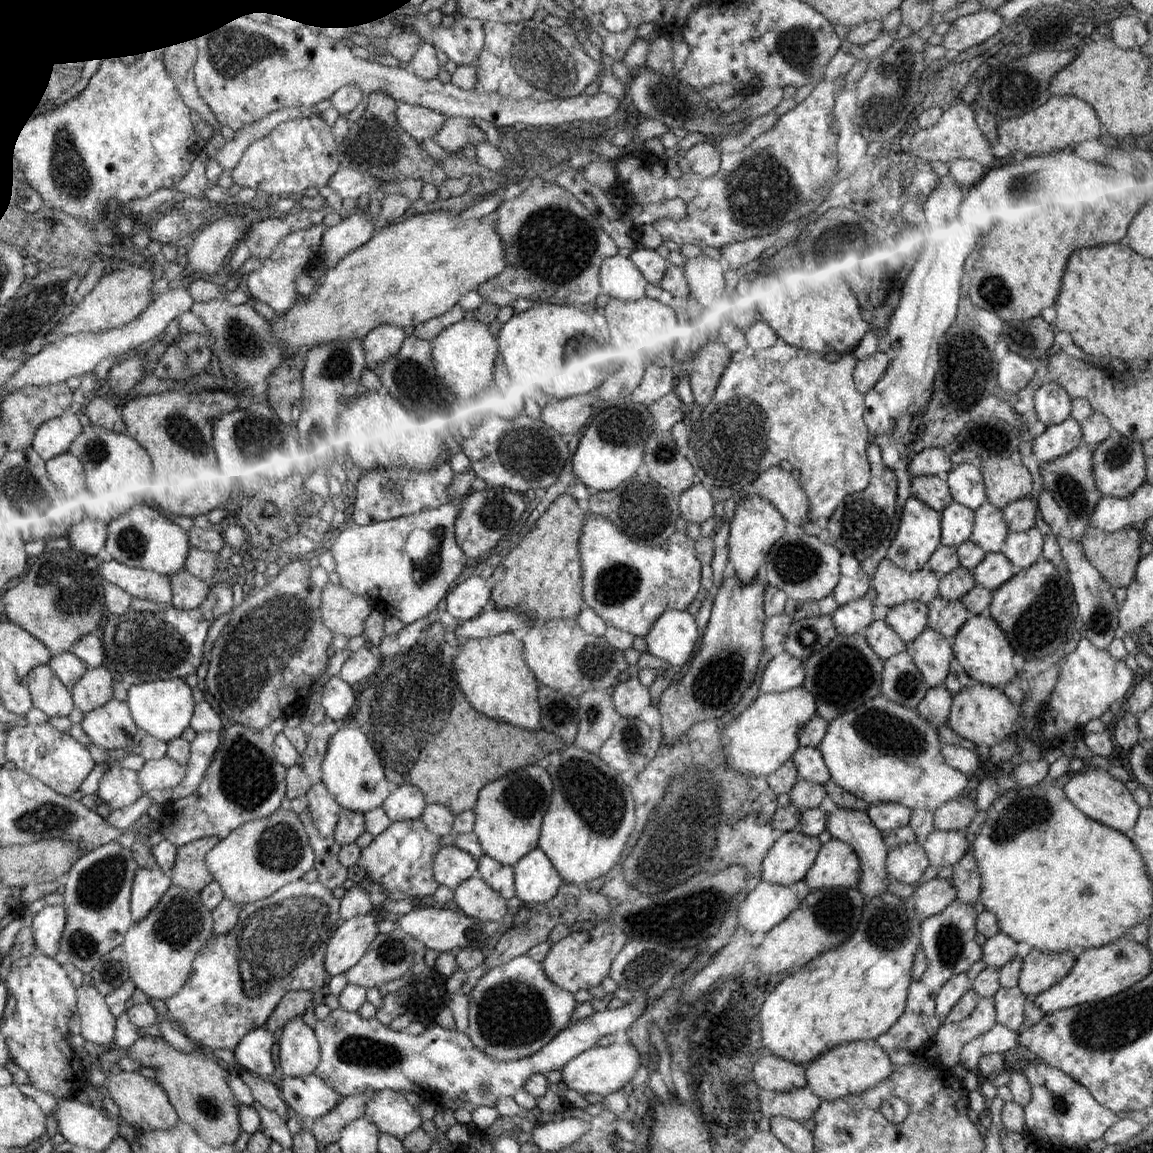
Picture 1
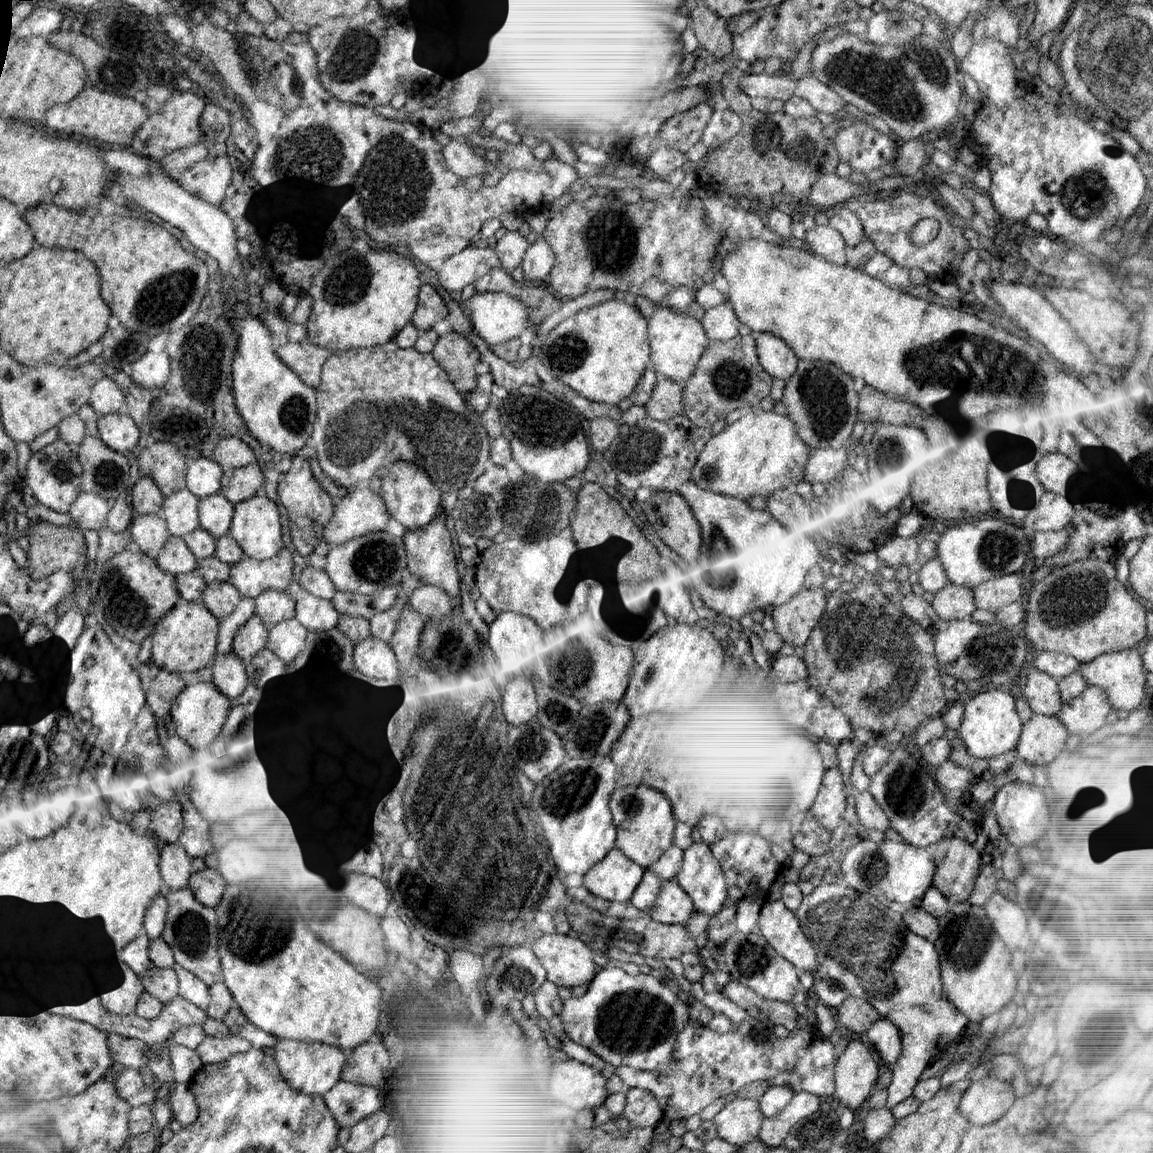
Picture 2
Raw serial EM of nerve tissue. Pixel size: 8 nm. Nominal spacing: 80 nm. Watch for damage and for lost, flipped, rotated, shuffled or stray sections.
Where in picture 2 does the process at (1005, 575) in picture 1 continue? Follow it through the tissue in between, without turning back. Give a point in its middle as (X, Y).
(175, 557)

